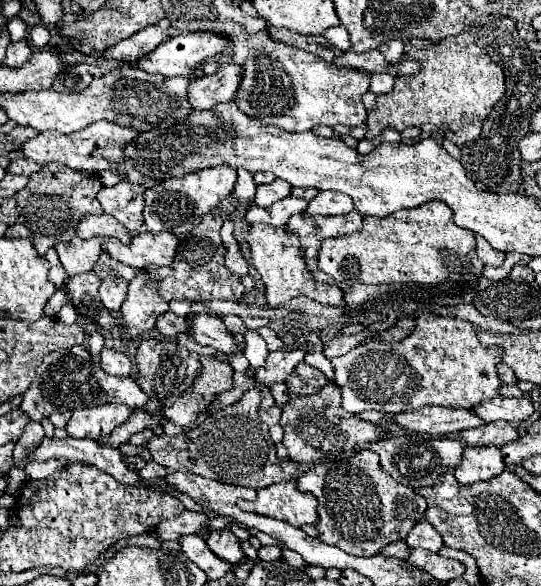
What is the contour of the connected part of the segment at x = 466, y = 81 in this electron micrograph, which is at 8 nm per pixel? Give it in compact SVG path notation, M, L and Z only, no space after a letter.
M461 32L457 36L441 40L433 48L415 48L415 46L405 46L405 52L411 56L417 56L421 60L421 72L417 76L399 76L395 78L395 86L389 94L377 96L377 106L369 112L367 116L367 134L365 138L375 138L379 136L385 128L395 128L397 132L405 130L407 126L423 126L425 122L437 126L447 140L451 140L455 146L463 148L465 144L471 144L479 134L485 118L493 110L493 106L505 96L505 76L503 70L487 56L483 48L479 48L469 36L469 32Z

